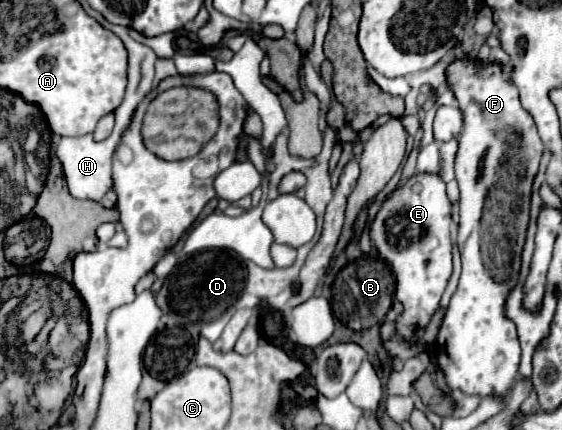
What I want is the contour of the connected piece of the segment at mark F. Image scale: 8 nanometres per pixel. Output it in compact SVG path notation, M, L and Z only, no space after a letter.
M461 57L447 67L445 77L463 113L463 131L457 137L459 149L455 155L455 175L461 189L461 199L459 199L461 219L459 219L457 243L461 251L463 271L459 277L459 287L447 307L447 315L443 317L439 337L435 343L435 353L451 389L459 387L463 393L469 395L477 393L481 397L487 395L505 397L515 381L517 365L521 359L517 329L515 323L505 315L505 303L511 289L515 289L515 285L519 283L521 253L529 227L531 189L545 147L535 129L533 117L519 103L515 85L503 77L501 65L471 57Z

